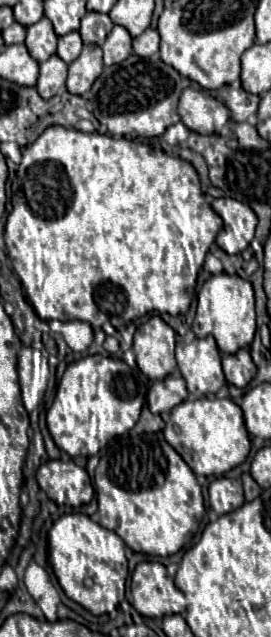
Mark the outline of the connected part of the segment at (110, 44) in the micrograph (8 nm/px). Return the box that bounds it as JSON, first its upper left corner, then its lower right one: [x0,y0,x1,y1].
[102,25,132,65]

